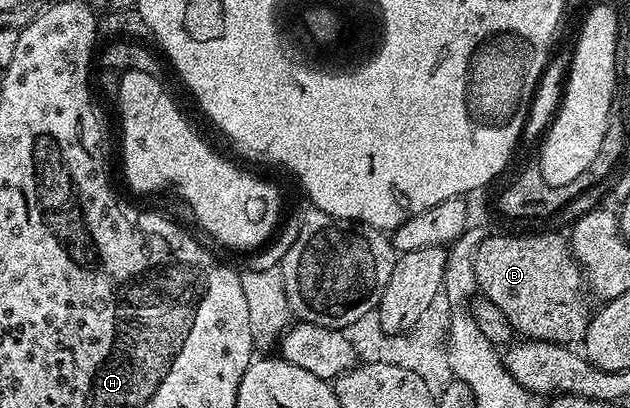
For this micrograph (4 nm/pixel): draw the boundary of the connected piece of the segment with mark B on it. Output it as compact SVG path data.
M538 232L535 236L488 234L475 251L474 268L477 291L503 311L519 337L567 346L585 337L592 312L586 309L583 269L574 261L565 235L557 236L554 232Z

